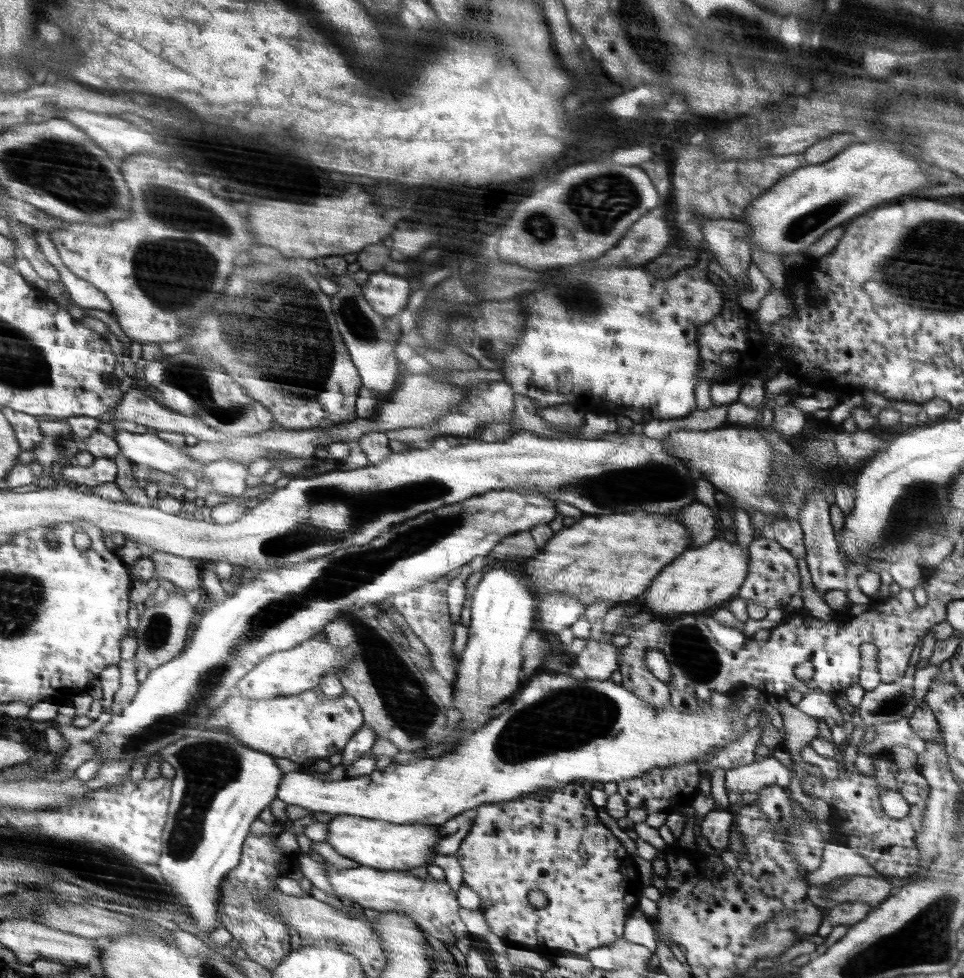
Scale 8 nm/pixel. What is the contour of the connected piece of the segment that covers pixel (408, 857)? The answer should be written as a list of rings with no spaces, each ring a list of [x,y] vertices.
[[[336,816],[328,822],[326,843],[336,852],[364,866],[377,869],[407,870],[430,865],[436,855],[436,844],[445,833],[440,827],[425,824],[388,824],[382,820],[366,820],[362,816]]]

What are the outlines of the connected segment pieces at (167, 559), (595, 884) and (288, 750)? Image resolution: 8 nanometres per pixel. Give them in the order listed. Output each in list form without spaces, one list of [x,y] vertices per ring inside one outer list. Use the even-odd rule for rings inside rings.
[[[156,551],[151,558],[156,565],[155,574],[166,578],[182,591],[190,593],[204,589],[204,561],[188,559],[173,553]]]
[[[578,782],[552,790],[538,790],[504,803],[486,804],[477,812],[456,855],[464,873],[462,882],[480,897],[479,909],[486,919],[486,930],[500,936],[511,948],[534,950],[544,958],[552,956],[553,961],[560,952],[584,957],[588,951],[622,938],[626,918],[639,908],[638,900],[646,884],[633,856],[600,822],[588,792],[582,790]],[[532,890],[546,896],[546,906],[532,906],[528,901],[528,892]]]
[[[318,686],[297,695],[262,700],[246,698],[236,692],[232,700],[202,724],[201,730],[230,729],[236,739],[252,749],[302,765],[308,758],[341,754],[342,748],[360,730],[364,721],[364,712],[356,698],[344,692],[336,699],[328,699]]]

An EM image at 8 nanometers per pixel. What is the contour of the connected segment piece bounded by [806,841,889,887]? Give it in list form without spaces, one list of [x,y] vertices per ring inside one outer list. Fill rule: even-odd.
[[[836,841],[834,844],[824,846],[824,862],[818,870],[806,874],[806,882],[810,886],[824,886],[831,880],[846,875],[876,876],[889,879],[880,875],[877,869],[873,869],[864,856],[851,849],[847,843]]]

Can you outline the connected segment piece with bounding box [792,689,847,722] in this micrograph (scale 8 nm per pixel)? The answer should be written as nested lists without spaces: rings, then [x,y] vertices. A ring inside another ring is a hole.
[[[807,689],[803,697],[797,704],[792,704],[796,709],[819,720],[832,717],[836,722],[845,720],[846,713],[832,698],[832,693],[827,693],[818,689]]]

